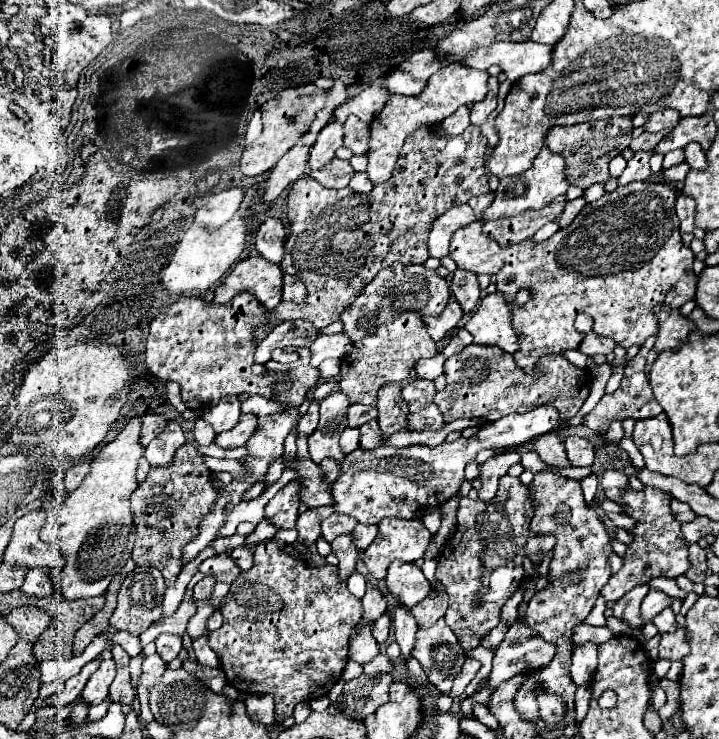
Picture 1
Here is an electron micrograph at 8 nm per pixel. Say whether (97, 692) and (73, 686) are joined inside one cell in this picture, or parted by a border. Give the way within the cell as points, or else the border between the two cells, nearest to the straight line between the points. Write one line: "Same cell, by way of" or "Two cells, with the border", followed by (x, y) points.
Two cells, with the border (81, 697), (83, 688), (87, 685), (89, 678), (99, 669), (105, 655)

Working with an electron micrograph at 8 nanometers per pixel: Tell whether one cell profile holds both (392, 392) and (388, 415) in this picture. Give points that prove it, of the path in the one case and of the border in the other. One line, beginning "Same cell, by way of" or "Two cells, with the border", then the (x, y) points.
Same cell, by way of (389, 404)

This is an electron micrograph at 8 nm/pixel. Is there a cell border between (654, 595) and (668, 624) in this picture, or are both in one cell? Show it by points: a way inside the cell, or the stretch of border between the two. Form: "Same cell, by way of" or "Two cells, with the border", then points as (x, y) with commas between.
Two cells, with the border (652, 622), (653, 618), (659, 615), (659, 612), (662, 612), (665, 608), (671, 607)

